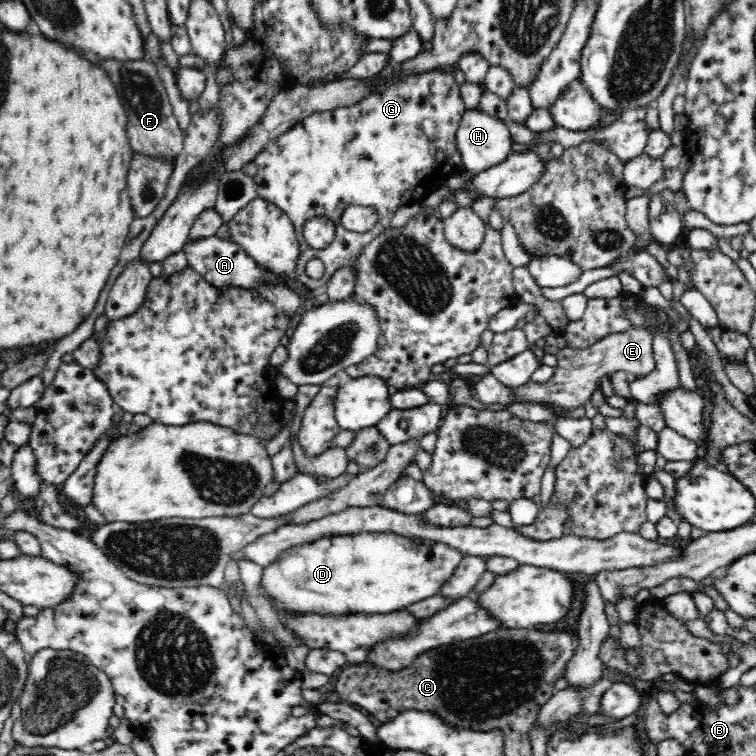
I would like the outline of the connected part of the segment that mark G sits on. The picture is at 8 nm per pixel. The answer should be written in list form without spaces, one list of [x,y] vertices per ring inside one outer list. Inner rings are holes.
[[[450,70],[433,71],[411,77],[400,85],[383,83],[382,88],[366,94],[366,98],[360,102],[310,114],[278,138],[269,140],[253,158],[257,168],[253,181],[257,194],[278,206],[294,223],[299,253],[292,276],[312,291],[323,289],[338,268],[352,263],[362,248],[388,227],[400,207],[414,202],[419,204],[427,194],[446,186],[450,175],[464,171],[456,148],[455,134],[465,112],[459,86]],[[350,206],[371,207],[377,215],[376,224],[366,233],[346,230],[341,219],[344,210]],[[315,217],[328,218],[336,226],[336,238],[332,244],[320,250],[310,248],[302,232],[306,222]],[[310,258],[320,258],[324,263],[325,271],[321,278],[311,279],[306,275],[304,268]]]

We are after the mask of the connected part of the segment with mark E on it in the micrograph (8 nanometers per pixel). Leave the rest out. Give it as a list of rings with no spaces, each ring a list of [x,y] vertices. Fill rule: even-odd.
[[[628,328],[626,331],[602,338],[584,350],[574,350],[566,346],[557,354],[558,364],[548,382],[542,384],[528,382],[519,389],[512,388],[516,402],[542,400],[570,410],[570,408],[584,406],[585,402],[591,398],[591,392],[595,389],[596,382],[600,381],[603,375],[627,372],[636,379],[648,376],[655,368],[653,337],[649,333],[649,328]]]

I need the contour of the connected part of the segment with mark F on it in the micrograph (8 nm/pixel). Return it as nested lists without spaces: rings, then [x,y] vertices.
[[[96,57],[96,60],[88,60],[90,64],[106,70],[106,76],[110,78],[110,82],[114,82],[119,96],[126,96],[121,100],[126,116],[126,136],[130,140],[130,146],[133,151],[146,155],[162,155],[162,157],[174,157],[174,162],[177,159],[177,154],[181,151],[183,141],[183,131],[178,127],[178,122],[174,113],[172,113],[172,105],[170,98],[164,89],[164,86],[157,74],[157,70],[150,60],[138,60],[139,62],[118,62],[117,60],[106,60]]]

